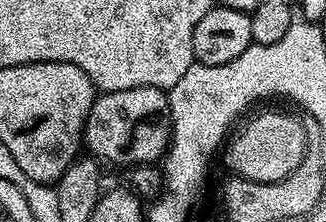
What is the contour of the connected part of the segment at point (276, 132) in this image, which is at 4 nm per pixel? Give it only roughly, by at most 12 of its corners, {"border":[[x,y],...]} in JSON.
{"border":[[263,112],[225,148],[240,180],[279,184],[304,167],[307,132]]}

